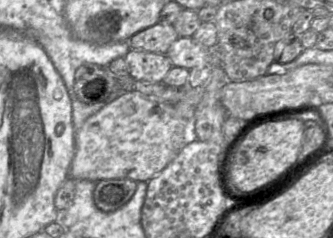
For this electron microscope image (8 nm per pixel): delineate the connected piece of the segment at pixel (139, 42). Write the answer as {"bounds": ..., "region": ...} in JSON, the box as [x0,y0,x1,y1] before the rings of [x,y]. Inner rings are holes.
{"bounds":[129,22,179,54],"region":[[[160,22],[134,34],[129,40],[130,49],[166,54],[179,38],[173,25]]]}

